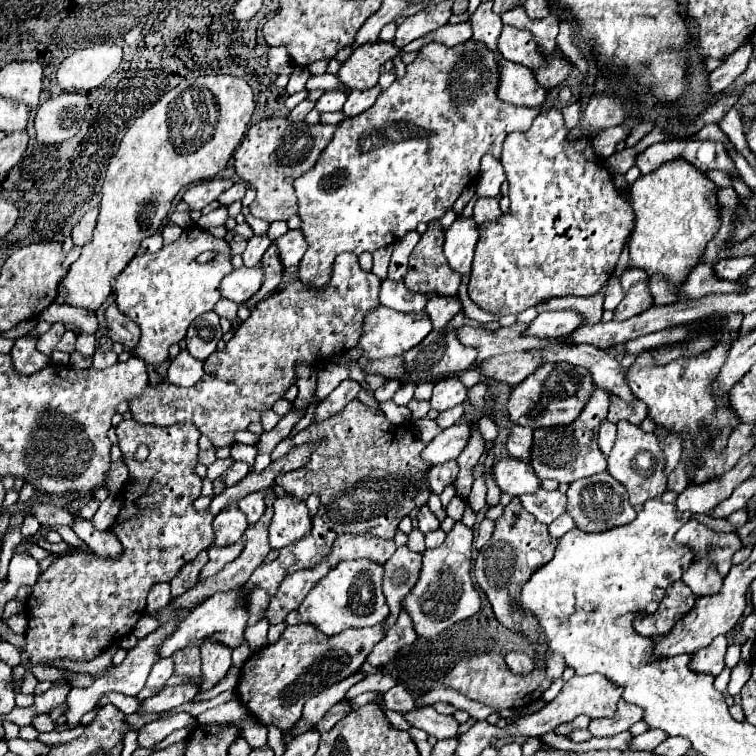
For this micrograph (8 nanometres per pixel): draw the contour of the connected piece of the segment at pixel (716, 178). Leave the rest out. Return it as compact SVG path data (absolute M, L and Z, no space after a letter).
M705 171L705 175L717 185L717 187L729 187L731 185L731 179L725 171Z

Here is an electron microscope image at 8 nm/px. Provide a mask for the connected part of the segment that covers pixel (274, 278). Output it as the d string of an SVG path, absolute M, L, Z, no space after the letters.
M275 245L265 251L263 259L259 261L259 267L263 269L263 275L265 275L265 277L263 277L263 287L261 287L261 291L255 293L255 297L251 297L251 299L247 301L247 307L249 307L249 309L253 309L255 303L259 303L259 301L265 299L267 295L271 295L271 291L273 291L273 289L279 285L279 281L281 281L283 267L281 267L281 261L279 261L279 257L277 257L277 247L275 247Z

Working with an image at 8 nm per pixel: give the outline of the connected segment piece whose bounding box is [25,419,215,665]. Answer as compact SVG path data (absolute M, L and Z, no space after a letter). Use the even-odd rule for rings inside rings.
M123 419L117 425L117 437L119 437L119 449L123 453L123 459L129 467L129 479L119 491L121 497L121 511L111 525L111 533L119 539L123 551L119 559L103 559L95 553L83 551L81 547L57 557L49 569L45 569L39 577L39 581L33 587L31 597L27 599L27 615L29 615L29 627L25 633L27 639L27 653L29 659L35 665L43 665L53 659L75 659L75 661L91 661L95 659L103 649L115 645L123 635L131 633L135 623L145 613L145 601L147 593L155 583L171 581L177 571L195 559L203 549L209 549L213 545L213 517L207 511L195 511L193 501L201 495L201 477L193 471L197 465L197 439L199 429L187 421L177 423L171 427L159 427L159 425L143 425L135 423L135 419ZM139 445L149 447L149 457L145 461L133 461L133 453Z

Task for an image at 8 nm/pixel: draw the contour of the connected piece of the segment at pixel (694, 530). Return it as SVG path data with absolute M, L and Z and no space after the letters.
M691 519L689 523L685 523L675 539L683 545L689 545L695 553L697 559L709 555L711 561L717 565L717 571L725 577L731 569L731 557L737 549L741 549L741 541L735 533L715 533L713 529L709 529L707 525Z

